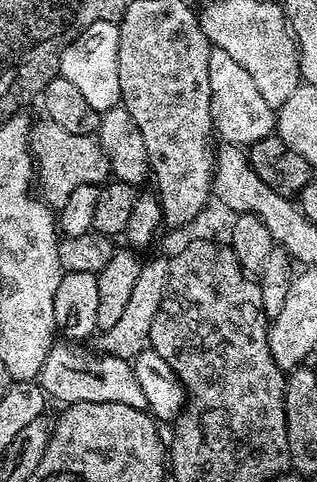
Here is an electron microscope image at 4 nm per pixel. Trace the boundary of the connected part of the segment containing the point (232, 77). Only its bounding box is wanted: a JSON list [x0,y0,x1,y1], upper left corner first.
[208,47,276,147]

